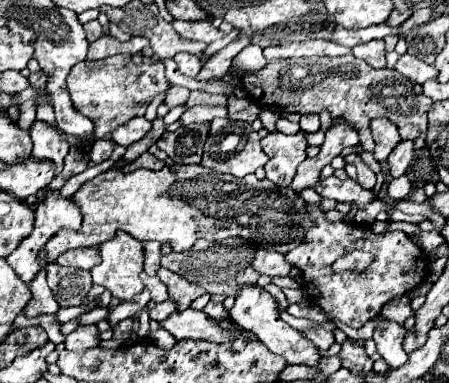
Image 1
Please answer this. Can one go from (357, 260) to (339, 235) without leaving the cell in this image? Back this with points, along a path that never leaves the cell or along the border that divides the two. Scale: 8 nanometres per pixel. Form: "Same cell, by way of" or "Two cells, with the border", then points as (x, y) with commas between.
Two cells, with the border (342, 272), (365, 272), (370, 267), (370, 264), (374, 263), (374, 255), (355, 249), (339, 257), (334, 262)

